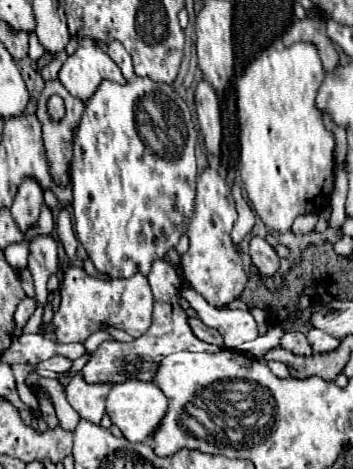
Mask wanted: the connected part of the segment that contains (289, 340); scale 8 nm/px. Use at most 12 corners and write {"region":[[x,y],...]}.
{"region":[[285,333],[281,347],[293,355],[313,353],[303,333]]}

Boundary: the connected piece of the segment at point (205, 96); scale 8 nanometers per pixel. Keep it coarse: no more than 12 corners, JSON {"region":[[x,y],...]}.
{"region":[[207,81],[195,89],[197,121],[209,155],[221,143],[219,99]]}

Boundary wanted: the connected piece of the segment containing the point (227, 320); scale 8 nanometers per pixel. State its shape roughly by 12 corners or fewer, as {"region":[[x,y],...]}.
{"region":[[197,291],[181,293],[207,327],[225,343],[245,343],[259,335],[249,311],[221,311]]}

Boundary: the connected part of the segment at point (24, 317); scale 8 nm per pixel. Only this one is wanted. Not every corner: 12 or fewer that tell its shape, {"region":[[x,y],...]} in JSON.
{"region":[[25,297],[13,313],[17,333],[35,311],[35,299]]}

